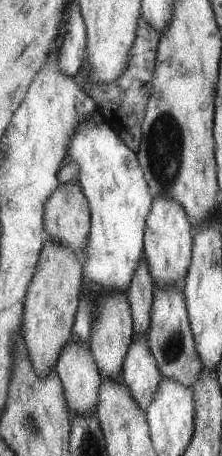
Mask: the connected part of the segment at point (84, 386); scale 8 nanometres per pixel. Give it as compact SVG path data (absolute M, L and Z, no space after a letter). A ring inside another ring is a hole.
M70 337L60 351L55 368L64 389L64 399L68 401L70 417L78 413L96 413L102 380L91 349Z

